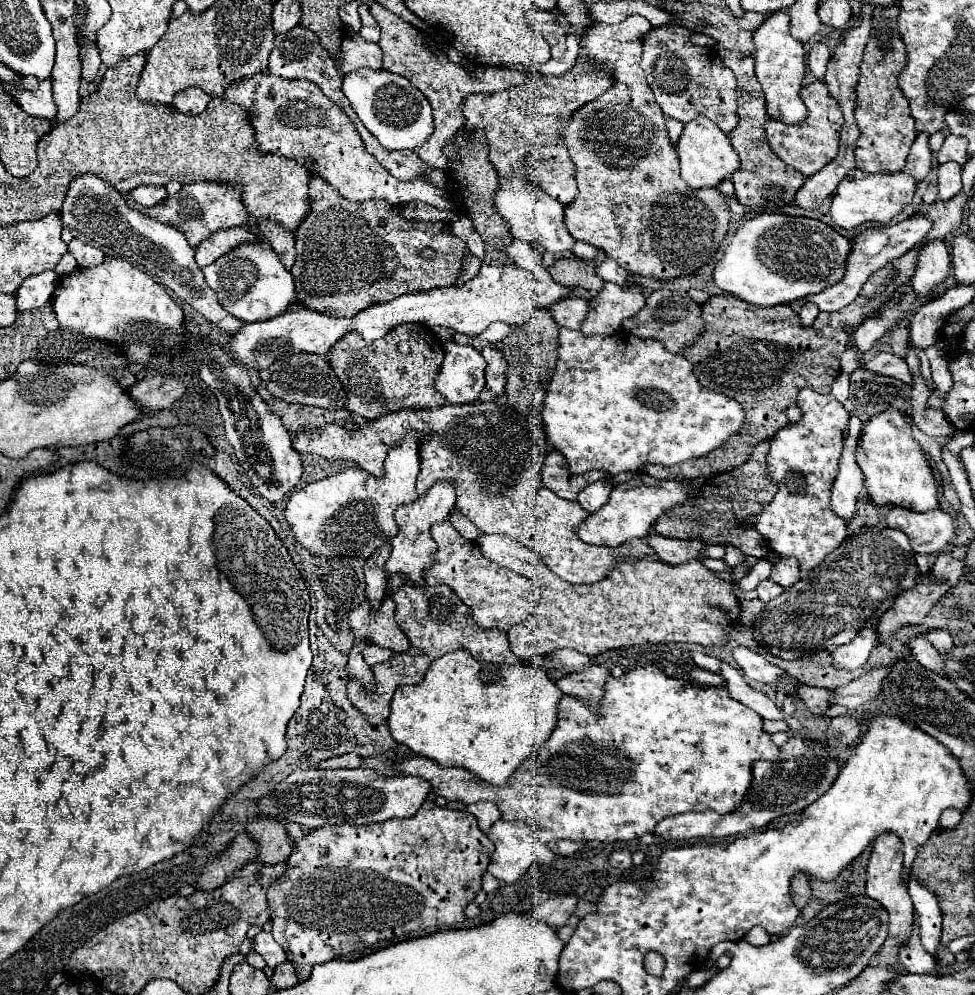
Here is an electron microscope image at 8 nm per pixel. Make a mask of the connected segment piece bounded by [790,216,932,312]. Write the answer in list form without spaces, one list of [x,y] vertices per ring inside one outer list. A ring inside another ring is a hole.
[[[912,216],[912,218],[906,218],[906,220],[898,222],[898,224],[894,224],[894,226],[874,226],[874,228],[862,230],[862,232],[854,238],[854,242],[852,242],[850,254],[848,254],[848,258],[846,258],[844,278],[842,278],[840,282],[836,282],[834,286],[828,286],[826,290],[818,292],[818,294],[810,294],[810,296],[806,296],[804,300],[792,302],[790,308],[792,308],[794,312],[800,312],[800,308],[802,308],[806,302],[812,302],[812,304],[816,304],[822,312],[836,312],[836,310],[842,310],[846,304],[850,304],[850,302],[858,296],[862,284],[868,280],[868,276],[870,276],[872,272],[880,270],[886,262],[890,262],[890,260],[894,260],[894,258],[906,254],[916,242],[920,242],[920,240],[926,236],[926,232],[930,230],[930,226],[932,226],[930,220],[920,218],[920,216]]]

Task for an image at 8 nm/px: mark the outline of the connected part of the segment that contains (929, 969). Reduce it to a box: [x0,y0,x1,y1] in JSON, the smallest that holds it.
[900,918,938,974]

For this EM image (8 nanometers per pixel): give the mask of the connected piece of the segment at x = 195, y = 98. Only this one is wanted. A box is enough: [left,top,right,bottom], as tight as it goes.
[174,88,210,114]

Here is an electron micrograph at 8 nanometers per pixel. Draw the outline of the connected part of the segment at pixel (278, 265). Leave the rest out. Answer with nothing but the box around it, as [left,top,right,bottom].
[202,236,296,322]

